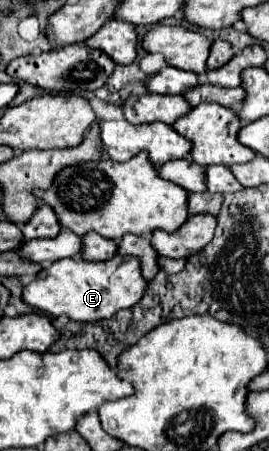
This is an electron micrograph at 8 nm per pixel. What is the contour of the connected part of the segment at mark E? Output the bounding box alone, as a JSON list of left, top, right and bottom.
[23,255,147,321]

